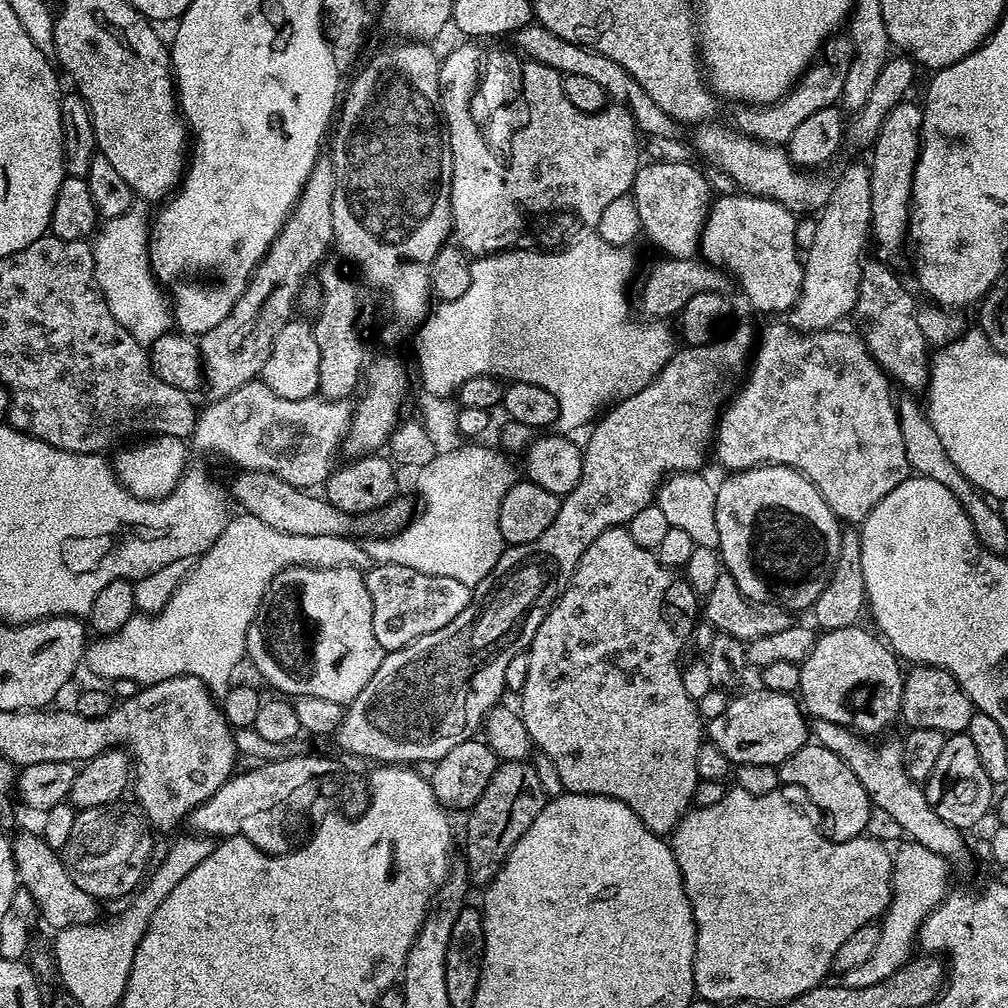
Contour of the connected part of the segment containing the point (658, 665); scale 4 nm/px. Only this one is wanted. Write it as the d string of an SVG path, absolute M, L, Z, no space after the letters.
M621 526L608 528L602 534L598 534L594 542L590 542L586 554L582 554L570 582L565 586L564 593L557 598L546 614L546 618L534 634L532 643L526 649L530 666L526 670L524 688L518 694L518 711L533 745L538 752L540 748L541 754L552 763L552 768L560 779L561 789L564 792L577 792L589 797L609 796L618 802L626 802L626 806L630 806L630 810L634 810L634 814L642 818L642 822L653 836L667 837L675 830L676 823L693 807L692 795L696 783L701 779L698 774L698 750L702 743L702 719L697 701L686 694L682 664L676 661L684 648L684 639L688 640L693 635L697 624L698 595L685 577L663 565L655 551L638 546L627 527Z

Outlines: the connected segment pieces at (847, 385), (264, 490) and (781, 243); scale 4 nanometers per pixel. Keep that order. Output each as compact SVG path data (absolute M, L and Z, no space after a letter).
M772 324L761 336L759 333L746 372L748 381L733 400L731 397L723 405L720 413L714 456L716 452L721 466L728 468L724 470L732 472L744 472L759 464L786 464L797 468L816 487L818 494L822 494L837 520L848 526L859 526L870 510L910 475L899 429L897 401L888 389L890 378L876 365L875 358L855 331L821 330L801 334L784 324Z
M241 471L241 475L230 487L230 496L233 501L241 504L247 515L266 522L266 526L274 526L274 530L282 530L286 534L334 534L351 538L383 538L394 536L401 532L412 521L414 507L404 494L397 495L386 506L368 512L365 516L346 514L338 510L323 495L314 495L311 491L296 488L283 481L273 473L257 471Z
M733 192L711 201L707 220L700 236L699 251L701 257L710 264L725 260L725 269L736 278L749 302L762 312L791 311L800 296L802 278L804 277L803 261L796 248L795 213L780 205L771 198L754 196L743 192Z

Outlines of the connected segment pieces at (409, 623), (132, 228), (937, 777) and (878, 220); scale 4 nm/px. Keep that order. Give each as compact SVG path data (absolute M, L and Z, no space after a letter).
M373 564L367 569L364 581L366 590L370 590L374 638L378 638L378 646L382 646L385 653L404 648L422 638L422 634L442 630L446 622L454 622L454 618L466 610L472 597L472 588L458 582L458 578L422 574L422 570L410 570L410 566Z
M136 202L126 214L113 220L104 220L91 246L92 261L96 263L96 283L104 293L106 306L110 306L110 314L114 314L114 318L118 318L118 322L122 322L122 326L134 334L139 344L151 346L169 331L170 304L156 277L152 275L148 261L150 216L144 213L143 207L143 203Z
M952 734L945 739L934 774L930 774L923 789L930 806L934 806L934 814L938 814L942 822L950 822L950 826L961 830L974 827L994 808L994 785L978 759L978 749L966 734Z
M912 98L900 101L890 114L886 114L886 122L882 122L882 130L878 130L876 141L870 146L870 206L871 226L869 228L873 243L878 244L881 255L896 253L906 242L908 220L911 216L912 190L914 170L920 157L920 141L924 138L924 110Z

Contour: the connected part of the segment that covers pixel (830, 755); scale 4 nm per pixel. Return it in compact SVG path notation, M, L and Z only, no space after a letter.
M809 742L802 746L784 764L779 765L781 785L801 788L809 801L813 800L828 815L832 823L831 839L849 840L866 833L866 822L870 822L873 803L868 799L866 790L862 790L862 782L850 770L850 766L834 750L826 750L821 744Z

